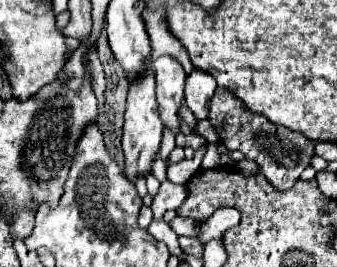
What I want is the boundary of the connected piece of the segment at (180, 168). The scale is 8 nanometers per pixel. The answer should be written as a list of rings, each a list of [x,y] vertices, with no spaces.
[[[206,148],[195,151],[194,158],[182,160],[167,167],[167,179],[174,184],[186,184],[193,175],[200,169],[201,161]]]

